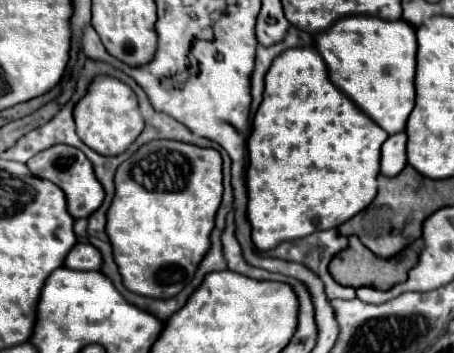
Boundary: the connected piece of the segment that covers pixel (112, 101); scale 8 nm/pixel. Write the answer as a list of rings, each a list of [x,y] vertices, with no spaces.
[[[95,75],[89,83],[85,95],[75,103],[73,117],[77,125],[79,139],[95,149],[99,155],[119,155],[123,153],[143,129],[143,117],[137,107],[137,97],[127,85],[111,75]]]

